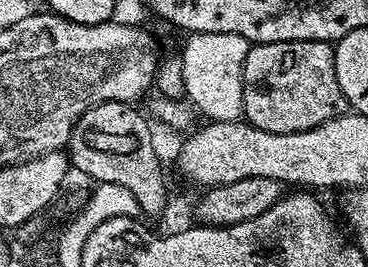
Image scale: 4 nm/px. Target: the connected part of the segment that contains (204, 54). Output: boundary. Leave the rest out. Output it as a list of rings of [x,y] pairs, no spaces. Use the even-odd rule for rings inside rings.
[[[195,33],[179,54],[183,67],[185,97],[198,114],[209,121],[240,121],[243,107],[243,63],[250,41],[230,33]]]

